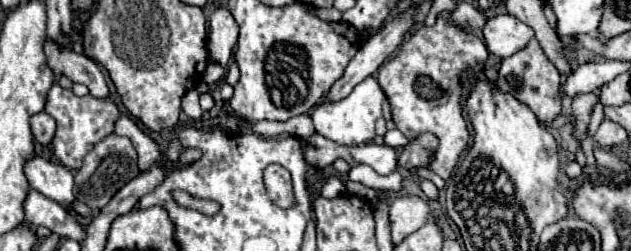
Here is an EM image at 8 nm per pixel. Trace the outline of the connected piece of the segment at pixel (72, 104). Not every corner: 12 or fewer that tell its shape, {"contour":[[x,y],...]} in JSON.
{"contour":[[58,83],[44,111],[56,121],[58,161],[80,169],[84,155],[114,131],[108,99],[76,97]]}

